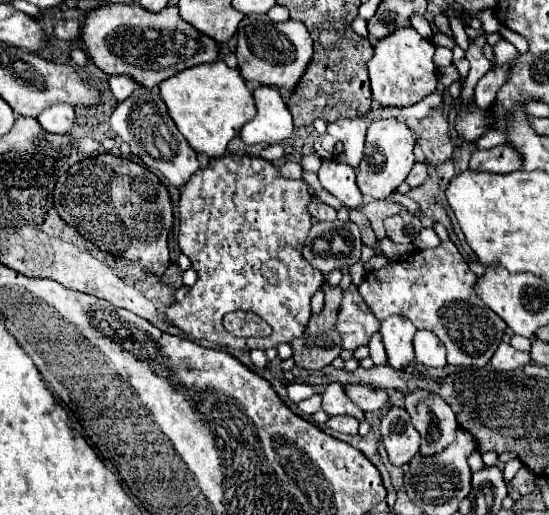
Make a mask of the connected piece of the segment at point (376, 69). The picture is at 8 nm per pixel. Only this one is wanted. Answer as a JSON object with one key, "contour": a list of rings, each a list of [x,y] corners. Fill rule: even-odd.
{"contour":[[[409,26],[381,38],[375,46],[373,58],[367,64],[373,98],[381,106],[413,106],[421,98],[425,98],[425,94],[435,92],[439,72],[433,64],[433,54],[435,54],[435,44],[431,40],[421,38]]]}

